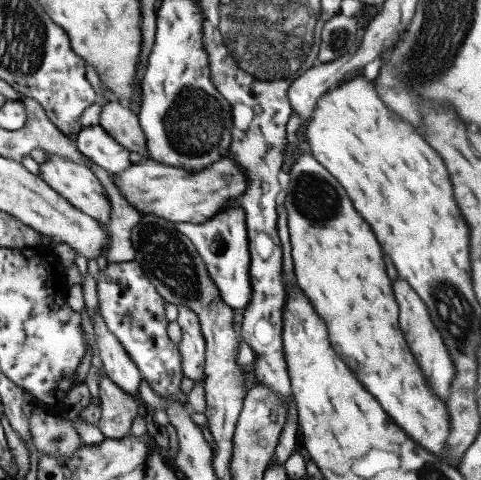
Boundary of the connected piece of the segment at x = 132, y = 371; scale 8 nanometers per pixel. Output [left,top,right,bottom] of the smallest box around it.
[91,304,141,394]

